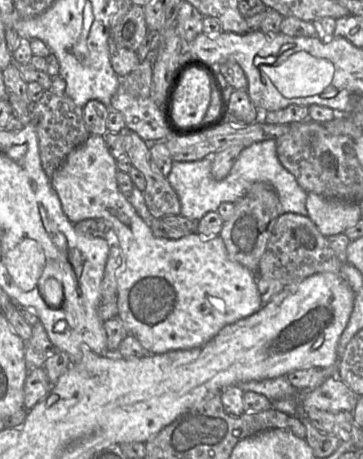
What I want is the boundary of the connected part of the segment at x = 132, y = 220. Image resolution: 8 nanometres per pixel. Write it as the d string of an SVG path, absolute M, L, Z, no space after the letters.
M90 134L83 144L74 148L66 156L60 167L52 176L51 185L60 199L62 210L73 224L90 218L95 220L104 219L111 223L113 241L118 244L122 250L121 273L117 279L118 317L124 322L129 333L135 336L146 350L150 353L157 354L172 350L186 350L201 347L216 336L226 325L233 324L241 319L251 316L263 307L257 286L257 275L229 257L224 241L220 235L216 237L202 237L198 233L187 233L180 239L156 237L149 224L139 216L129 200L119 190L116 178L117 172L117 161L111 155L104 136Z

